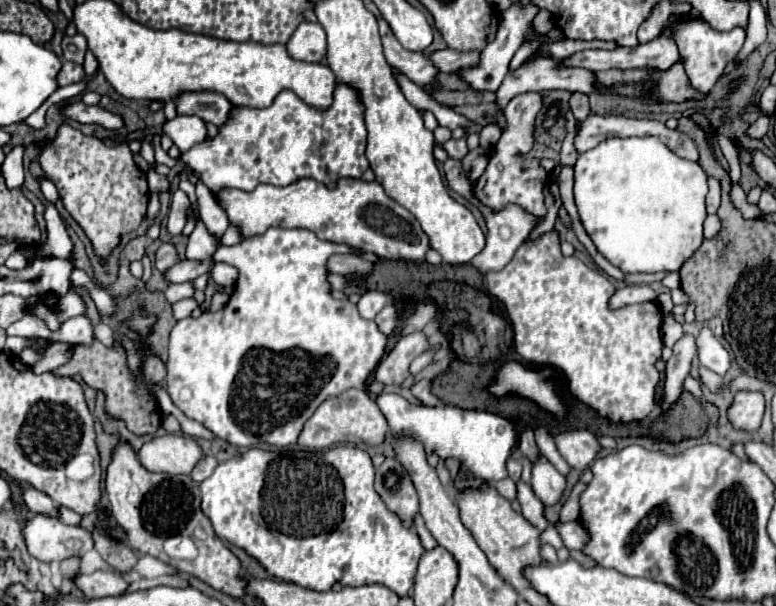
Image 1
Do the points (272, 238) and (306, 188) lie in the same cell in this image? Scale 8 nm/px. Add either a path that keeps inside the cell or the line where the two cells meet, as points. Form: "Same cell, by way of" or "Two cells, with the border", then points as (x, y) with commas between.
Two cells, with the border (243, 239), (262, 235), (268, 228), (280, 227), (308, 229), (314, 232), (320, 240), (335, 243)

